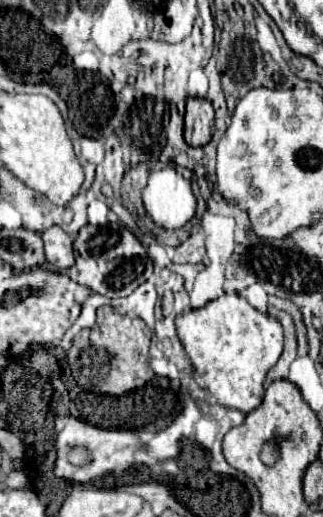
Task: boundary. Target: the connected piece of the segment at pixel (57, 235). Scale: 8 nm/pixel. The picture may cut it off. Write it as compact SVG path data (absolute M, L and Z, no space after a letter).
M51 227L43 231L43 243L45 243L45 257L51 267L61 271L73 265L75 259L73 239L61 227Z

